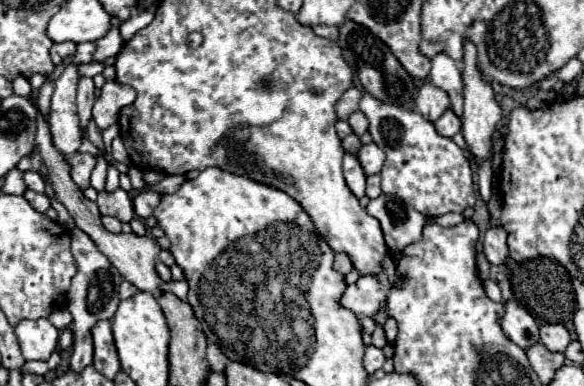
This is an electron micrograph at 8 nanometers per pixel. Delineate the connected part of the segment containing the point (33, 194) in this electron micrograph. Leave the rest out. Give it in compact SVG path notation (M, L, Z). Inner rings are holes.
M27 189L23 197L25 197L37 211L41 211L41 213L45 213L45 211L51 207L51 199L49 199L45 193L37 193L37 191Z

